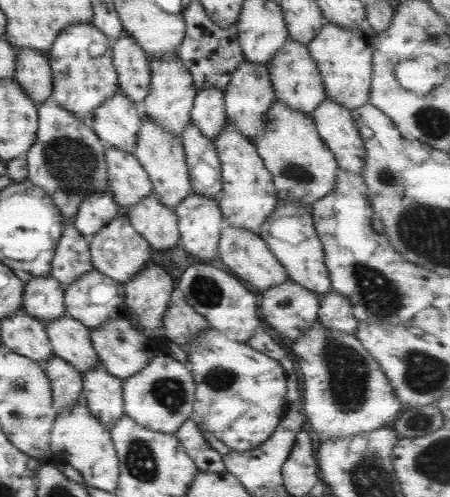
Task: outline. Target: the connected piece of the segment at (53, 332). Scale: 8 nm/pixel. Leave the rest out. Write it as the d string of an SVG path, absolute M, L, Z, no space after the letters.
M63 312L63 315L45 325L53 355L68 362L83 376L100 362L91 346L90 330Z

